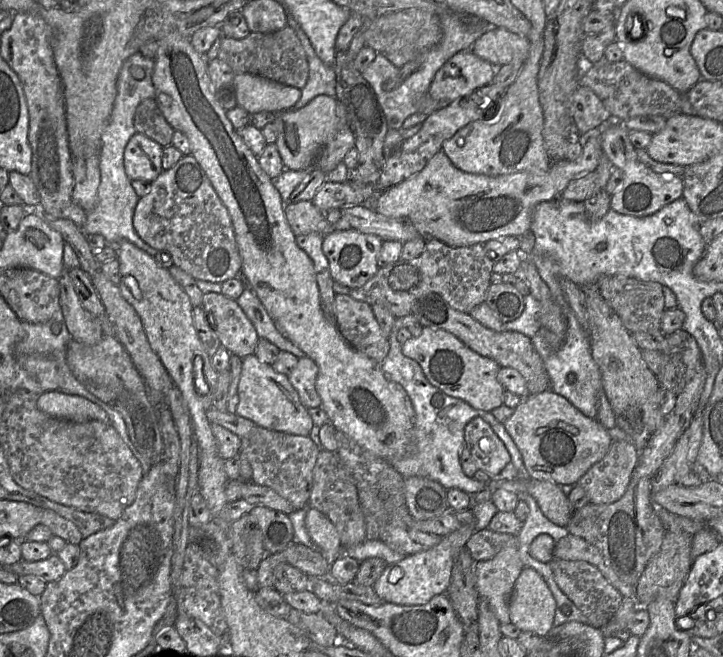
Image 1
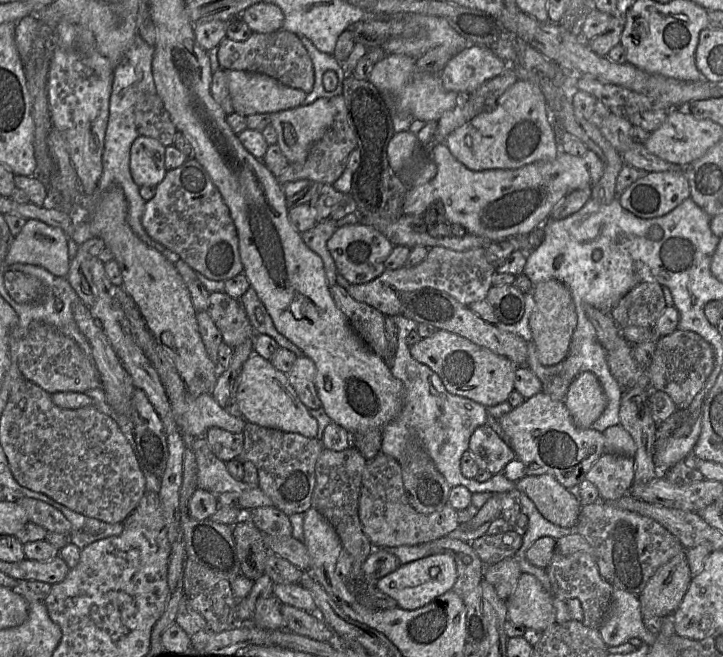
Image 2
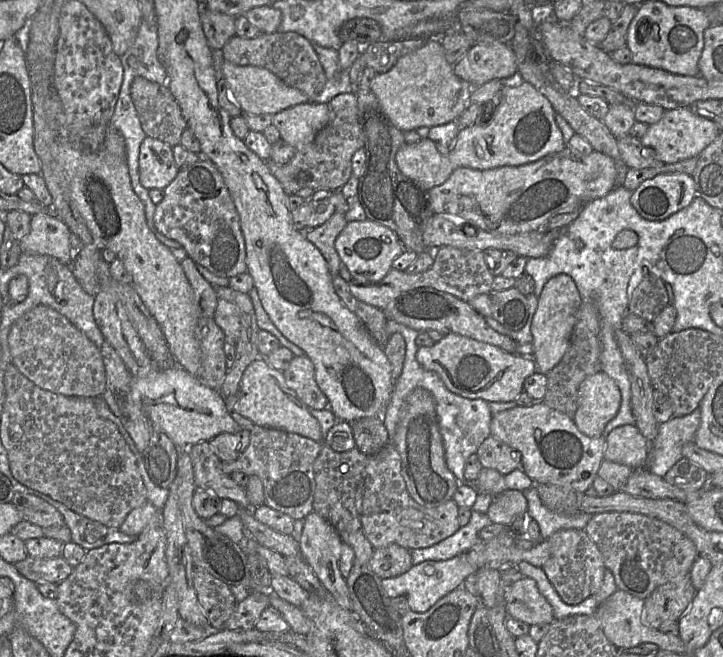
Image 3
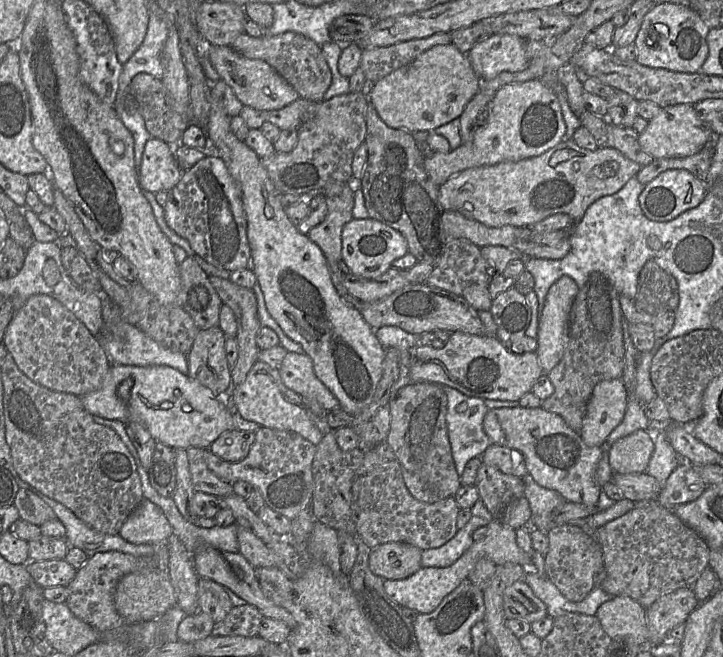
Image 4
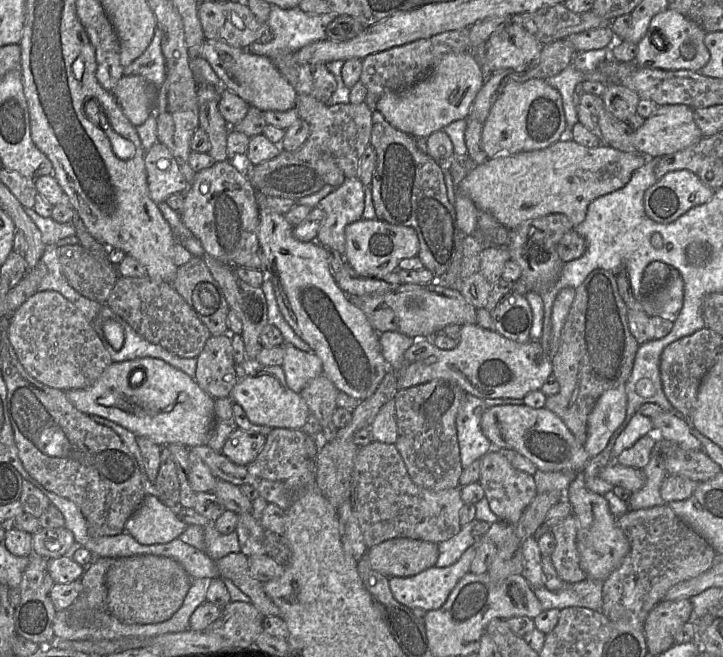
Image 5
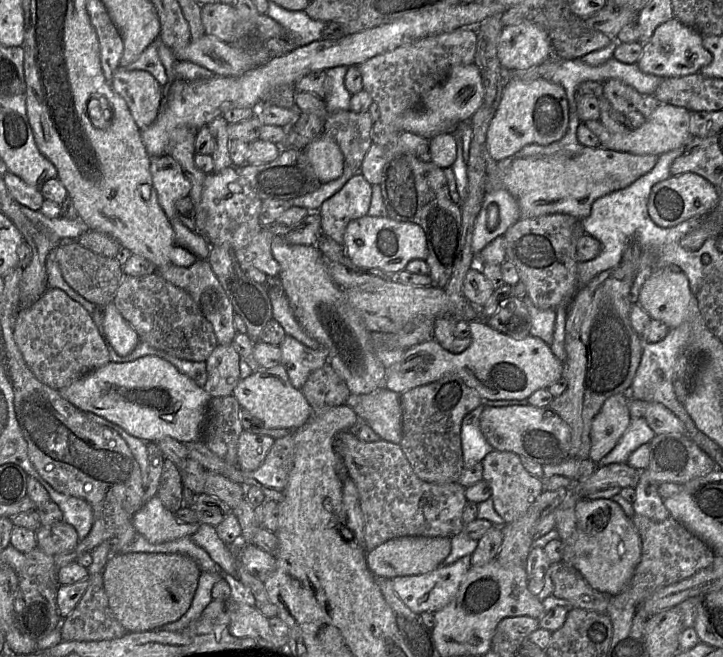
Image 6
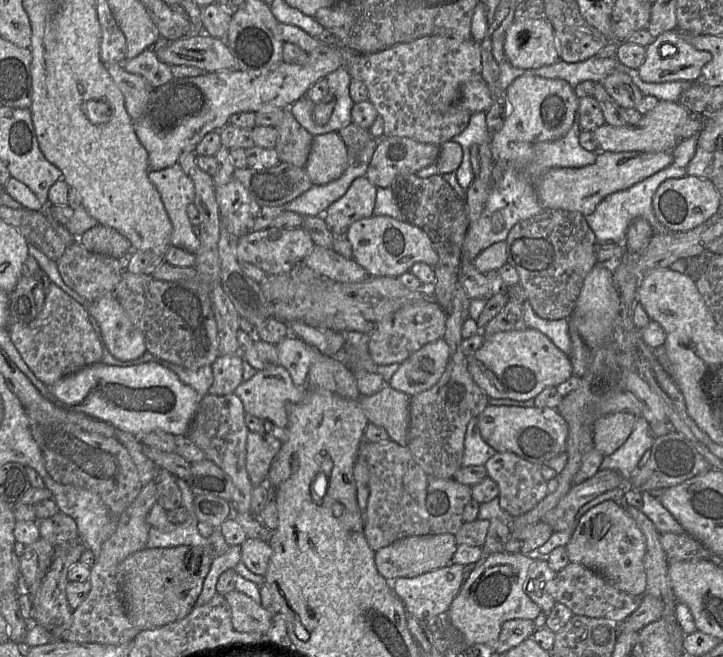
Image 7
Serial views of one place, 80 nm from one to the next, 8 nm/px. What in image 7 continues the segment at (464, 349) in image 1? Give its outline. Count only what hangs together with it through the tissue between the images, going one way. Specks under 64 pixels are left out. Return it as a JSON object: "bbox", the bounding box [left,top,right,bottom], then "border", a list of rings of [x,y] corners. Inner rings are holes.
{"bbox":[389,327,573,401],"border":[[[526,327],[522,330],[498,332],[485,338],[483,345],[468,355],[468,370],[489,398],[526,401],[547,387],[557,387],[573,376],[567,354],[545,334]],[[443,338],[427,343],[401,363],[389,384],[412,397],[439,381],[449,358],[450,348]]]}

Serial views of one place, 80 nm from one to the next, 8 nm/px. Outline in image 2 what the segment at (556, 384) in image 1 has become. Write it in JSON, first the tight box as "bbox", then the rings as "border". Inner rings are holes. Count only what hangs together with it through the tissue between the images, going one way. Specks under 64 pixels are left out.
{"bbox":[527,306,623,433],"border":[[[583,306],[576,307],[578,321],[577,326],[573,332],[570,346],[566,357],[558,364],[553,366],[544,366],[540,363],[537,355],[536,346],[532,340],[527,343],[528,346],[528,368],[535,373],[535,375],[541,380],[543,389],[548,385],[555,376],[560,376],[563,379],[574,380],[579,374],[583,372],[592,372],[600,381],[605,395],[607,397],[607,407],[599,419],[593,424],[592,428],[604,433],[604,431],[614,425],[620,423],[619,420],[619,409],[620,403],[623,396],[623,390],[616,379],[612,376],[608,362],[607,354],[604,347],[598,340],[596,330],[591,322],[586,317]]]}

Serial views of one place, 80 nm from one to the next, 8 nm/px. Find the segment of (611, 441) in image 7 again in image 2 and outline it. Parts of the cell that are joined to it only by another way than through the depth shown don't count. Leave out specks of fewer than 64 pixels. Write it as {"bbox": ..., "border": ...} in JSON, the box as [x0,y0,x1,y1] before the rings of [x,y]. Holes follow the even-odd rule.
{"bbox":[566,371,607,428],"border":[[[590,371],[571,382],[566,406],[577,427],[592,428],[607,407],[607,397],[598,378]]]}

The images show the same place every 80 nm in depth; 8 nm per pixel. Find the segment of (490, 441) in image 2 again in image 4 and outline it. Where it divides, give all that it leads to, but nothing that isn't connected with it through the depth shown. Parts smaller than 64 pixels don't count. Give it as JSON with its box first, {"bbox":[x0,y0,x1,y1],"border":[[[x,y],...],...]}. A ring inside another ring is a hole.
{"bbox":[481,443,529,477],"border":[[[491,443],[481,456],[483,464],[493,466],[504,474],[524,477],[529,475],[521,452]]]}

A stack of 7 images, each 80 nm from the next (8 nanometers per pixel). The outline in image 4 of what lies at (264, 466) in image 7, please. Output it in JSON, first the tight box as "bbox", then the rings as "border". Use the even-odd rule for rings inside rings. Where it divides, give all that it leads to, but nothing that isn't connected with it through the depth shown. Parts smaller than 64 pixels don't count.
{"bbox":[210,430,255,462],"border":[[[231,430],[220,435],[210,446],[210,451],[227,462],[245,459],[255,441],[255,432]]]}

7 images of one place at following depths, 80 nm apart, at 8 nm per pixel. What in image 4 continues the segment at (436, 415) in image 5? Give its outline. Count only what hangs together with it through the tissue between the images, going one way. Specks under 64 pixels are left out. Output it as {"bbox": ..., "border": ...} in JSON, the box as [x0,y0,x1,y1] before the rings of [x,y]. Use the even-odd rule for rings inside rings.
{"bbox":[386,382,461,503],"border":[[[417,382],[399,389],[390,401],[390,430],[386,442],[400,465],[404,483],[410,494],[425,503],[454,497],[461,486],[448,437],[447,395],[443,385]]]}

